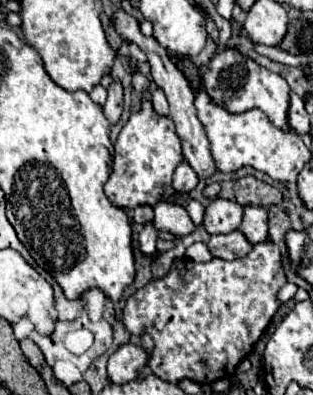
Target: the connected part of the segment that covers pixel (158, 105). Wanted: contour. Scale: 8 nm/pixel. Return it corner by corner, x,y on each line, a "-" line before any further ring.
157,87
157,89
152,94
152,104
154,110
159,115
169,114
169,104
163,90
161,90
159,87

